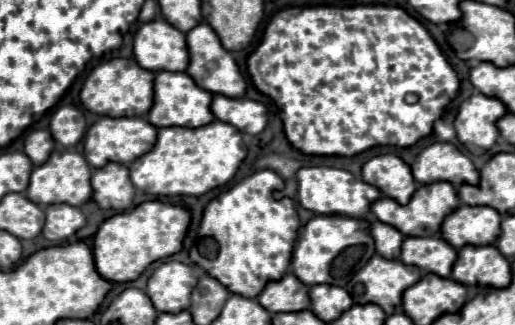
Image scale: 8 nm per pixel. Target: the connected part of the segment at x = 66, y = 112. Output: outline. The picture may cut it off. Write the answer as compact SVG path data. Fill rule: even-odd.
M75 106L57 108L57 112L53 114L51 124L49 124L53 138L63 146L75 146L83 138L85 128L87 128L85 116Z

